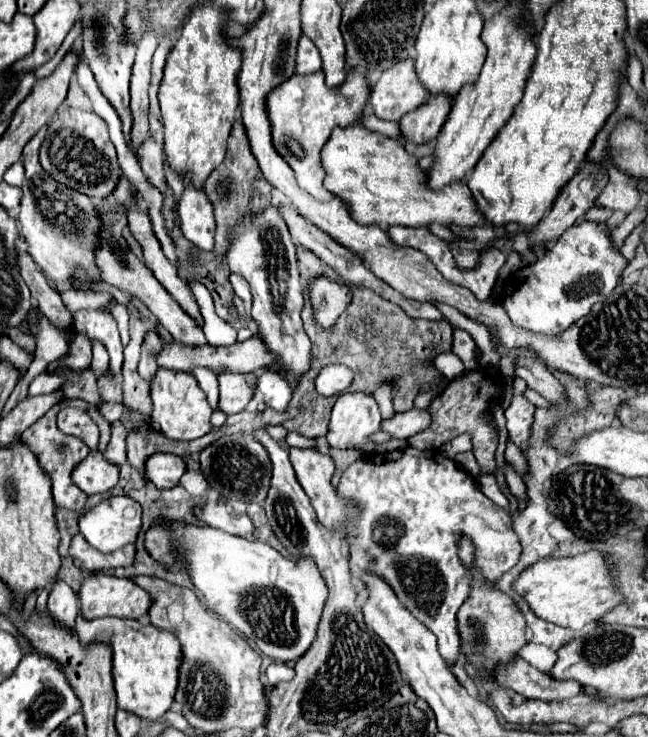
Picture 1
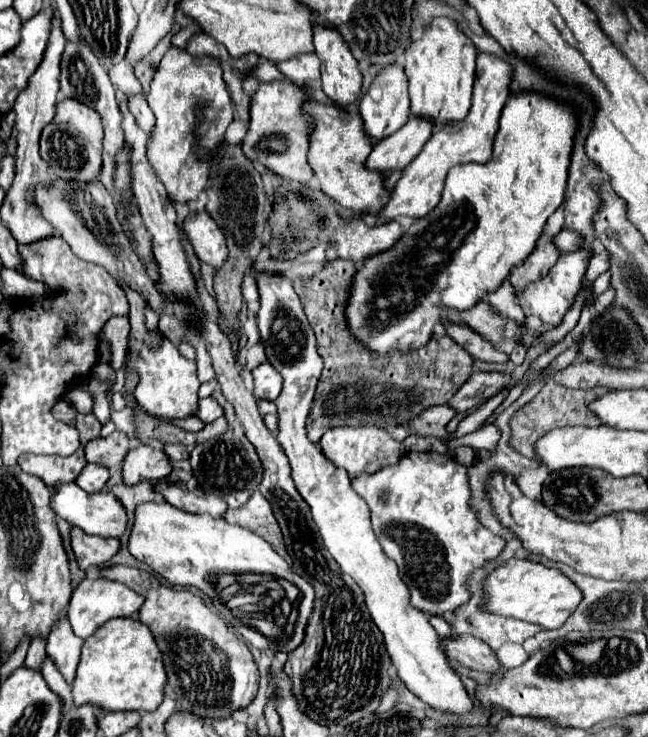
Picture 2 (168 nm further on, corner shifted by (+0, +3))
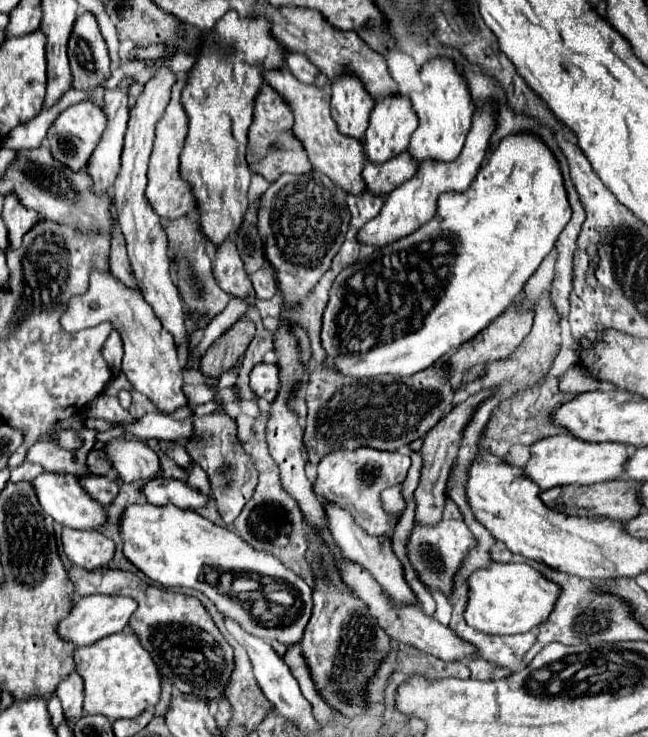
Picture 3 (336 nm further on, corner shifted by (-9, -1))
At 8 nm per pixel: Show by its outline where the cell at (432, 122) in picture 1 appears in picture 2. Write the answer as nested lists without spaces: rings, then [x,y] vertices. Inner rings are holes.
[[[409,118],[393,138],[385,138],[381,146],[373,146],[365,166],[379,172],[403,170],[421,152],[421,146],[425,146],[431,132],[429,122],[413,122],[413,118]]]

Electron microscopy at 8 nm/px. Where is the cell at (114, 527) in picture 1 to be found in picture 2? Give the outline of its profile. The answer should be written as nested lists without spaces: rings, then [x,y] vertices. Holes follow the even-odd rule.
[[[75,482],[71,484],[57,484],[51,494],[51,510],[67,520],[71,526],[79,526],[87,534],[97,534],[103,538],[119,538],[127,528],[127,516],[123,504],[111,492],[97,492],[87,494]]]

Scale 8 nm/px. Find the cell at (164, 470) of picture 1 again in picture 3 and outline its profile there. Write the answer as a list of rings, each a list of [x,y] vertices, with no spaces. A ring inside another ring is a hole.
[[[112,440],[104,450],[124,482],[136,482],[138,478],[150,480],[162,470],[158,454],[140,440]]]

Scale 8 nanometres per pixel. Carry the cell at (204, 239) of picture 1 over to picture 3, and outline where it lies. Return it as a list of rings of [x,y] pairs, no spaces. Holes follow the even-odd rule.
[[[230,238],[216,246],[216,258],[212,262],[212,274],[218,282],[218,286],[224,292],[230,292],[232,296],[254,294],[252,282],[244,272],[242,258],[240,258],[240,254],[238,254],[238,250]]]

